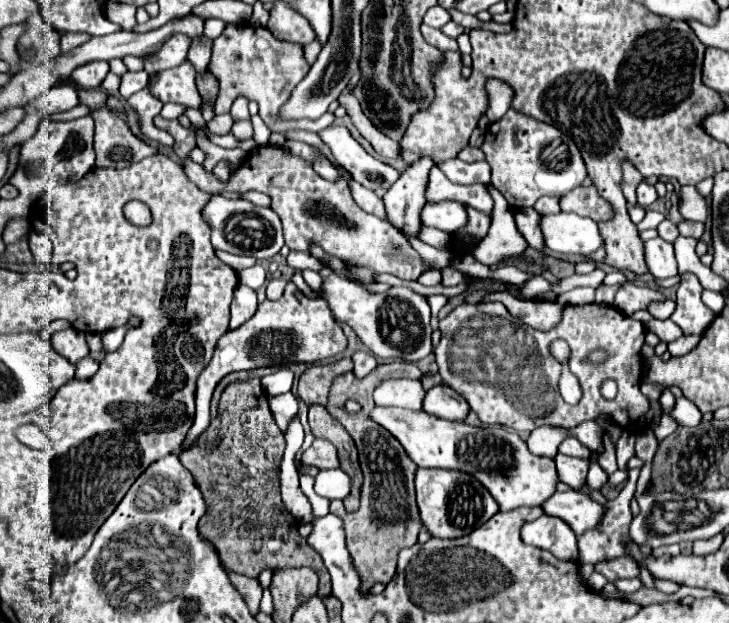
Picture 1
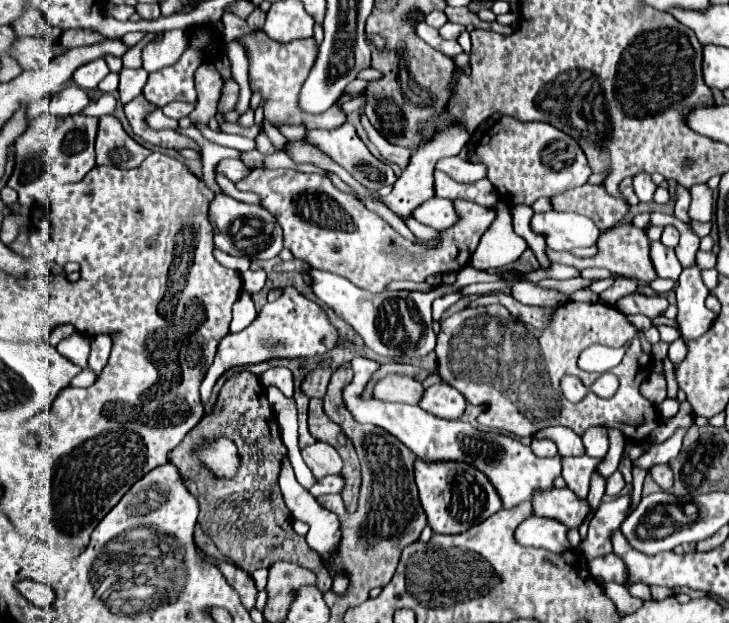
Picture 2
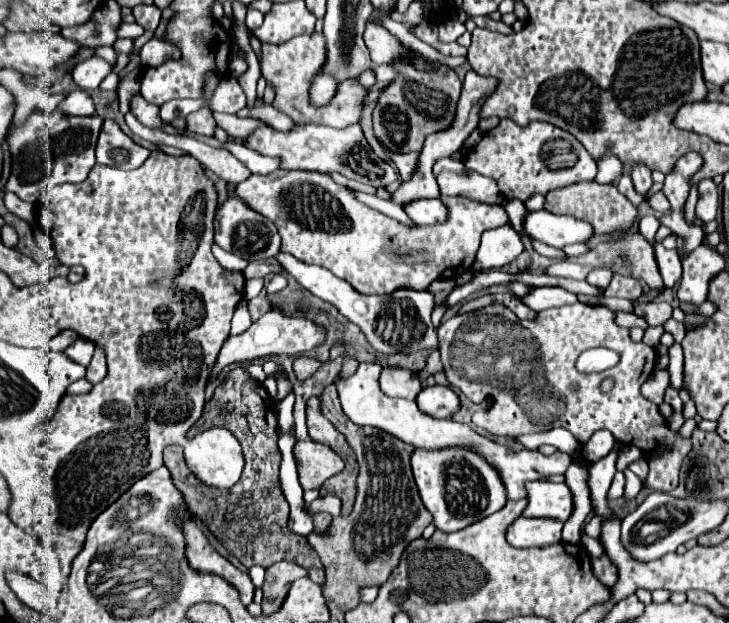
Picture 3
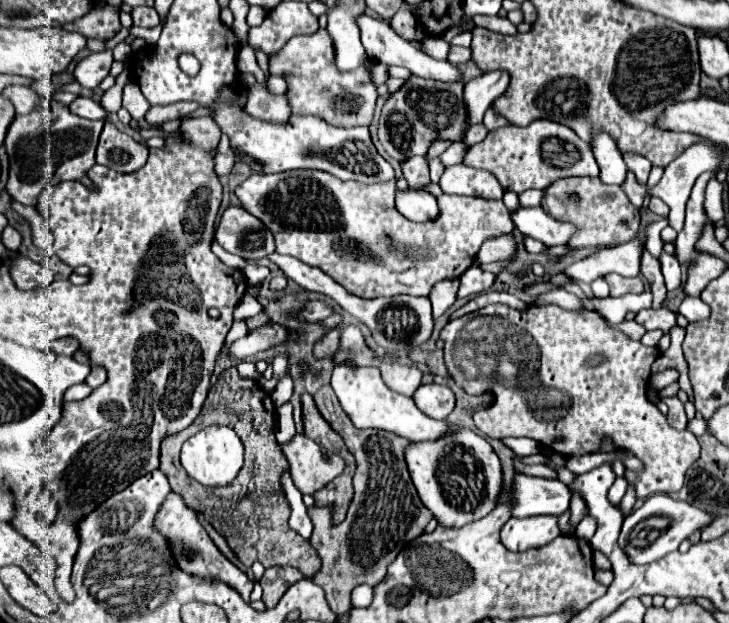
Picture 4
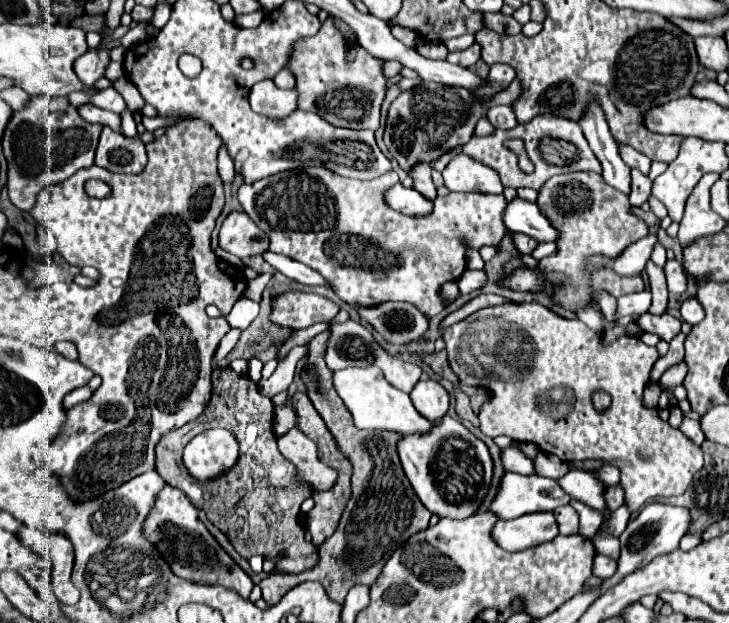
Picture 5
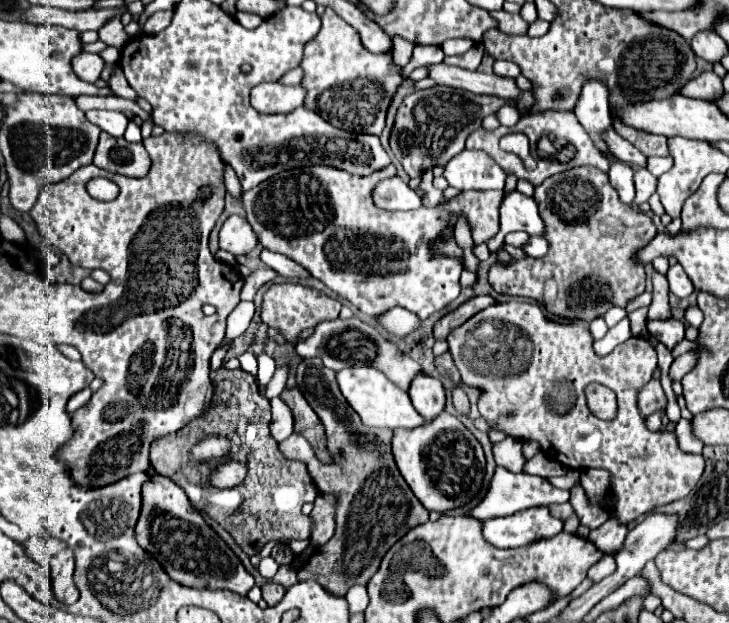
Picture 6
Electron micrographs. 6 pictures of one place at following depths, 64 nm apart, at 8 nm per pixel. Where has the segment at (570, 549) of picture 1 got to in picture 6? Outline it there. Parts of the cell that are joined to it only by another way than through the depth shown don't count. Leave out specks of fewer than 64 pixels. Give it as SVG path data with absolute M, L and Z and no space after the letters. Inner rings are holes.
M526 508L512 516L488 518L482 522L482 536L496 548L518 548L538 538L556 536L564 528L562 520L550 516L548 508Z

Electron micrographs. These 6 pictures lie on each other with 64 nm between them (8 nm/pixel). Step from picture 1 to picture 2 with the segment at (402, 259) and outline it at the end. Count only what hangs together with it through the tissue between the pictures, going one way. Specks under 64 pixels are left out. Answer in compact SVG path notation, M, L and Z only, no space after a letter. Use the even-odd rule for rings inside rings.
M160 108L148 112L148 114L146 114L146 122L148 122L150 128L154 128L154 130L158 130L158 128L178 128L178 122L172 120L172 118L166 118ZM288 168L280 170L252 170L250 176L236 182L236 188L242 192L254 192L260 196L260 206L276 216L278 224L284 230L284 248L288 248L294 258L304 260L312 268L328 270L338 276L348 278L352 284L366 292L384 292L384 288L394 282L402 280L402 266L410 270L410 274L418 276L418 252L432 252L428 248L428 240L418 240L418 244L400 236L386 220L382 220L376 212L364 208L354 196L338 190L330 178L322 174L306 174Z

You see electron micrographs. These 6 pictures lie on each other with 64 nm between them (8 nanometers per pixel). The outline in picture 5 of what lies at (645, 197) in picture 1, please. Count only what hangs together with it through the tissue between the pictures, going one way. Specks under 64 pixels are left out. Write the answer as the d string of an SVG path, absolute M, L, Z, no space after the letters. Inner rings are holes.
M618 144L618 152L620 158L630 166L630 168L638 168L640 172L648 172L650 170L650 158L646 158L642 152L634 150L628 144Z

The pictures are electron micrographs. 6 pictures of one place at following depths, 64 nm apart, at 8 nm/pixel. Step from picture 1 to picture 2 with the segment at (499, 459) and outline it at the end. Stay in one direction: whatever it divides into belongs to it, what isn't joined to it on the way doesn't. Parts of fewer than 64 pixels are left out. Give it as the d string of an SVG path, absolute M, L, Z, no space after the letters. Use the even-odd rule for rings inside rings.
M354 358L352 360L352 370L354 378L352 382L344 388L344 404L352 418L360 424L374 424L384 430L388 430L392 436L396 436L404 446L408 446L416 456L426 458L426 460L464 460L480 468L494 488L498 490L504 508L514 508L520 502L532 500L534 490L538 488L552 488L554 478L560 476L562 472L562 456L556 454L554 458L540 458L536 456L530 446L522 444L516 438L502 436L498 432L480 432L472 428L470 424L462 420L444 420L438 416L432 416L424 412L420 406L410 406L410 404L392 404L384 400L372 398L362 398L362 392L366 384L370 382L372 374L380 368L378 362L366 360L366 358Z

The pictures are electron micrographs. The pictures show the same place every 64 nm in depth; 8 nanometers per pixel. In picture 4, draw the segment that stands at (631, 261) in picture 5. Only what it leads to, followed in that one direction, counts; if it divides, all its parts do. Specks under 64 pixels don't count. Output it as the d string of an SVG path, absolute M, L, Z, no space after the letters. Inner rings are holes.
M638 236L626 244L600 248L590 256L570 264L564 272L584 284L590 284L598 276L616 272L620 276L638 276L640 274L640 256L646 248L646 236Z

